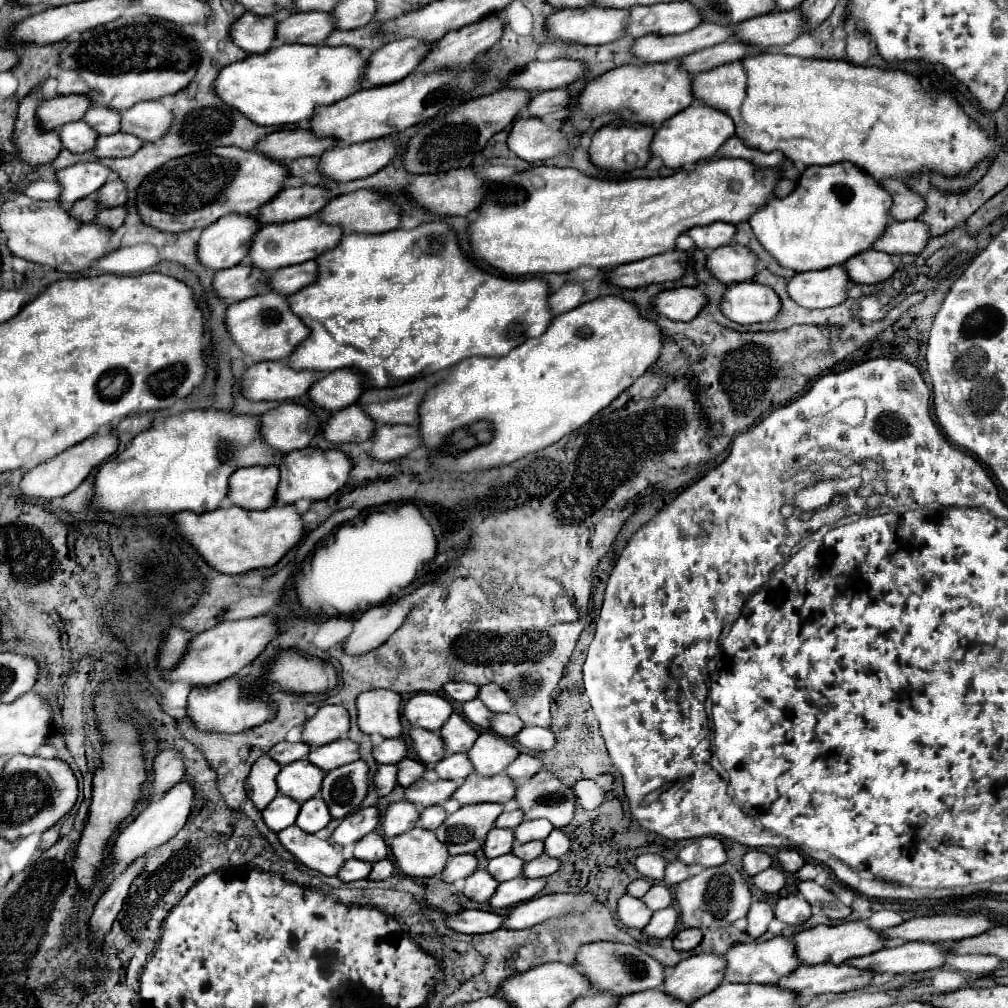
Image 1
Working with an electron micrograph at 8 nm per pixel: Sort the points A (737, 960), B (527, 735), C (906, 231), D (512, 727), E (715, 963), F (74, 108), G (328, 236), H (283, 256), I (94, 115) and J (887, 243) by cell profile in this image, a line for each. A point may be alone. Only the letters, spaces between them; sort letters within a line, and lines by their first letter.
A
B
C J
D
E
F
G H
I

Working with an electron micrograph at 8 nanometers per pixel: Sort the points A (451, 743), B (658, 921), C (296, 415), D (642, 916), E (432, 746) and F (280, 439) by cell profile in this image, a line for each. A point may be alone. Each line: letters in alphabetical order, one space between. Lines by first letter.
A
B
C F
D
E

